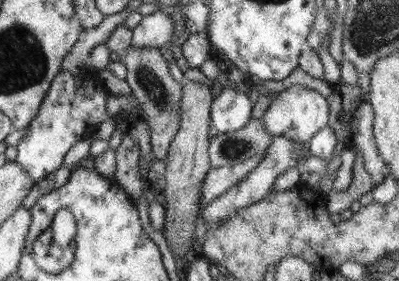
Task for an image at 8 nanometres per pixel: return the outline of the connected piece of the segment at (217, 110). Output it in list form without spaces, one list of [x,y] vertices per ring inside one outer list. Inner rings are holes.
[[[230,86],[222,88],[222,92],[213,98],[211,103],[211,126],[222,134],[238,131],[252,119],[252,107],[252,101],[244,92],[233,89]]]

